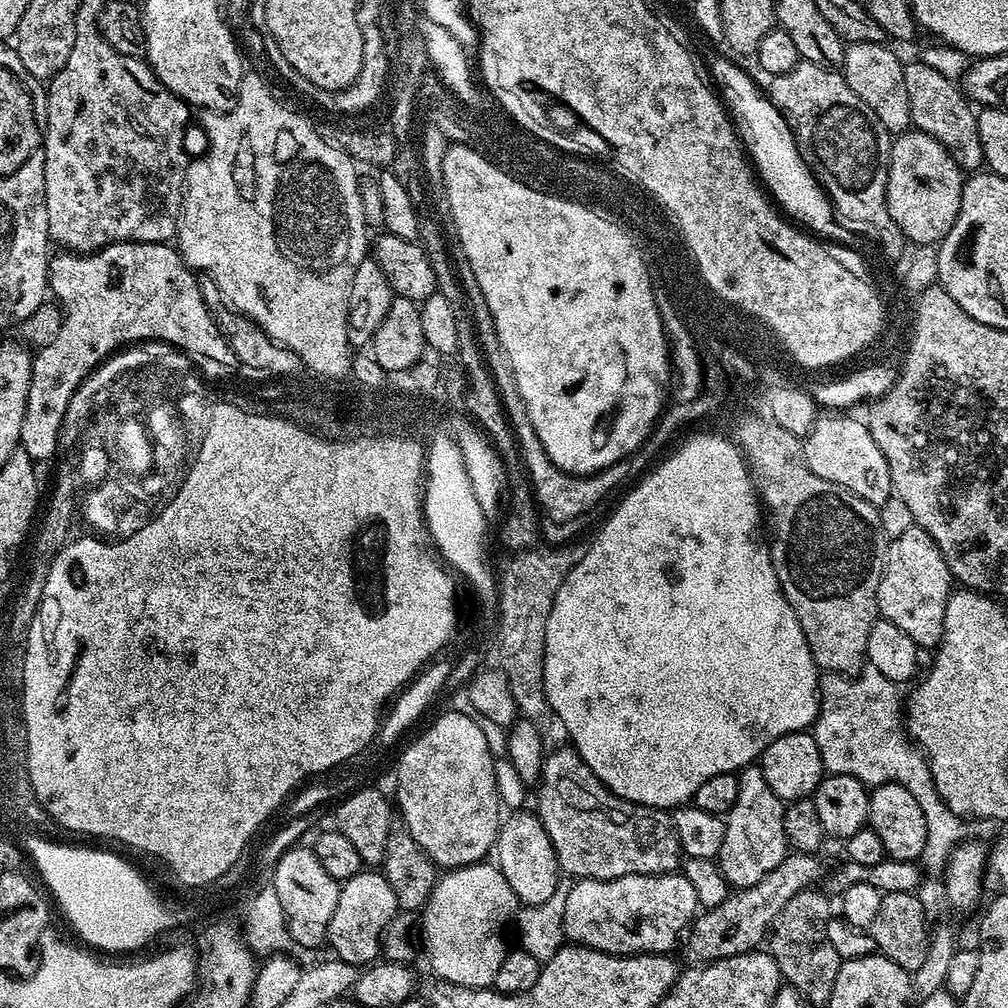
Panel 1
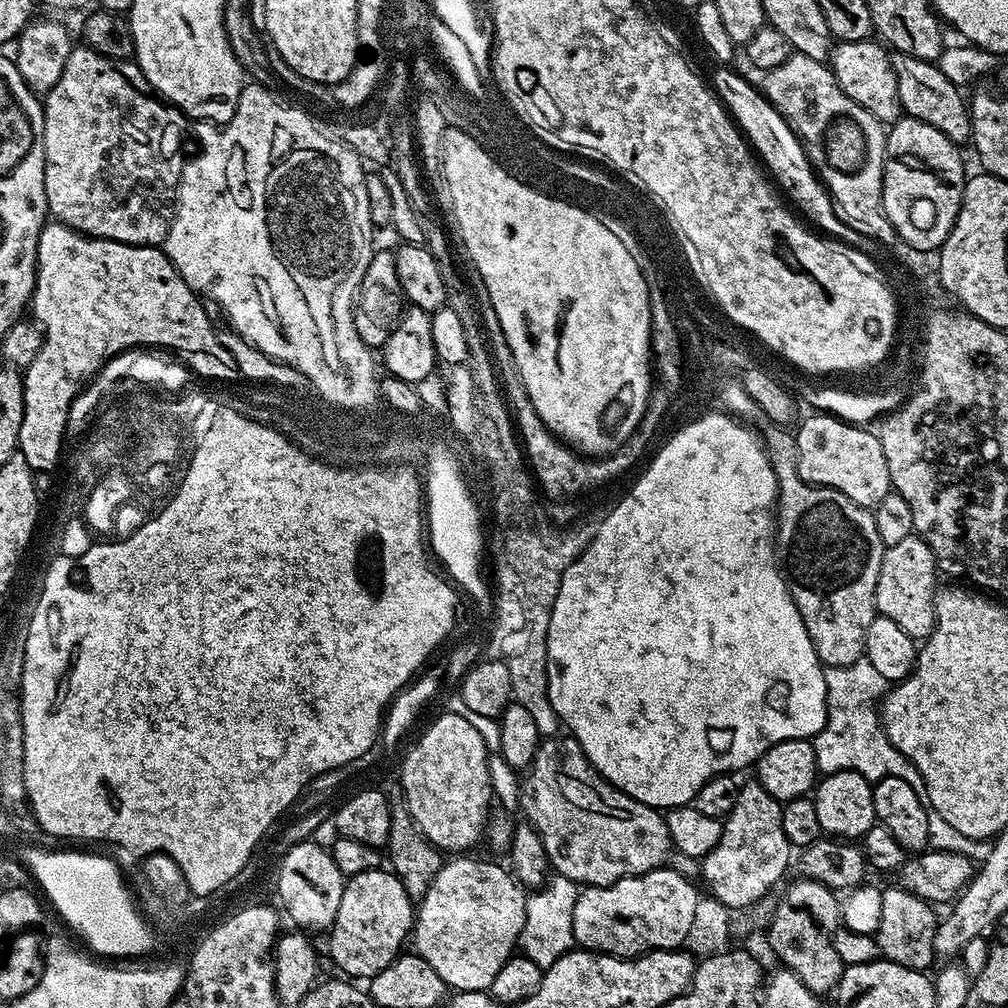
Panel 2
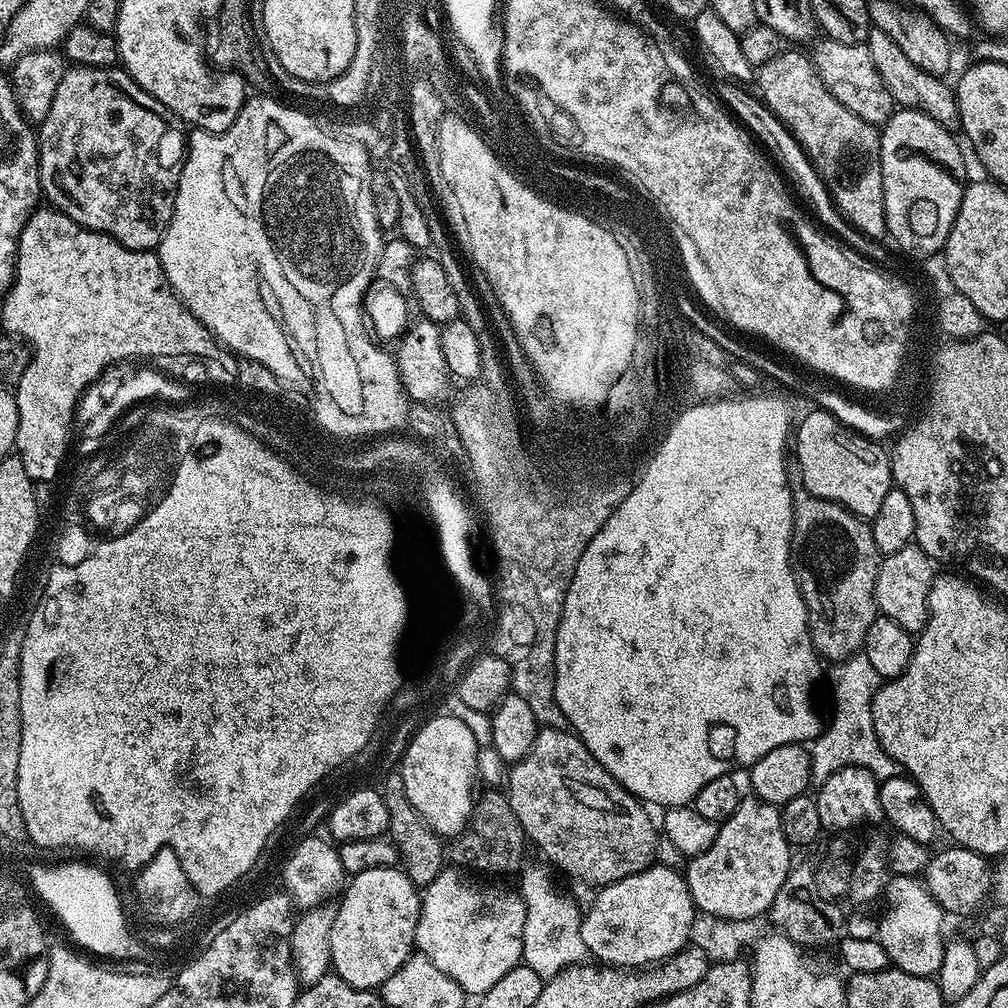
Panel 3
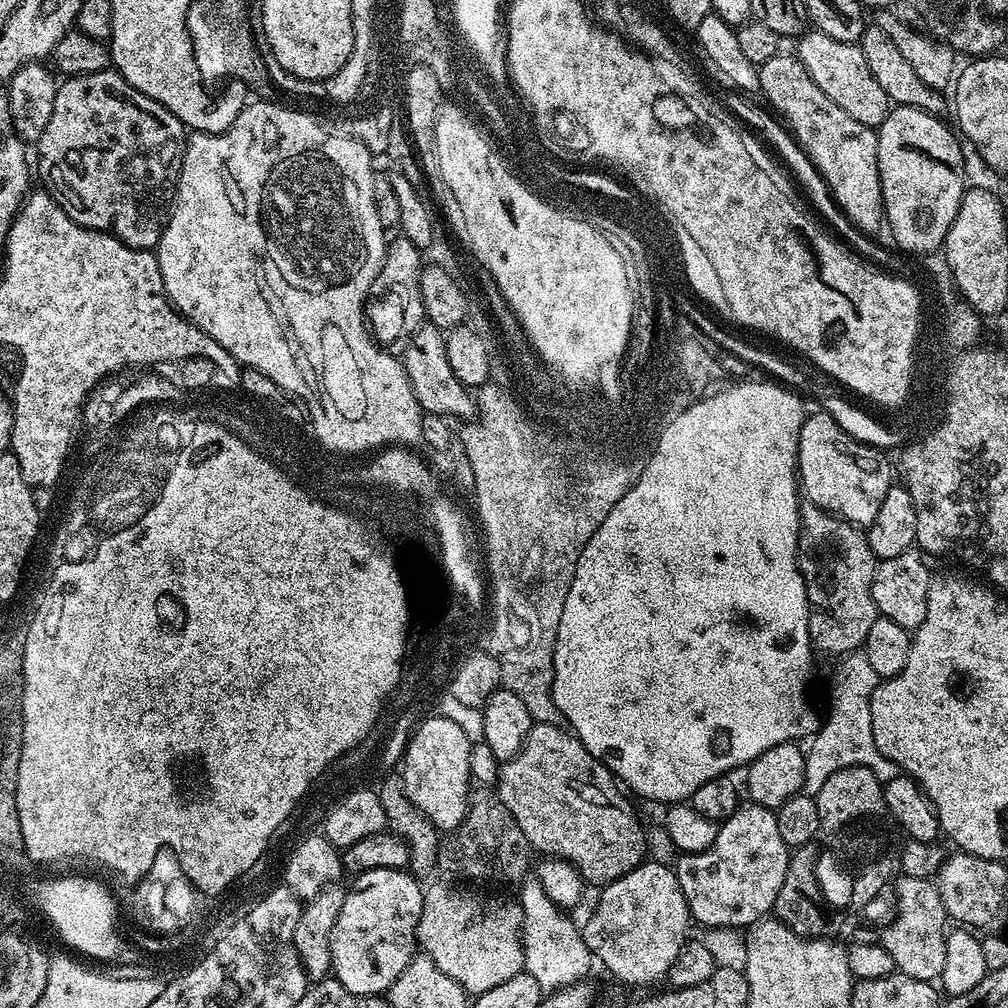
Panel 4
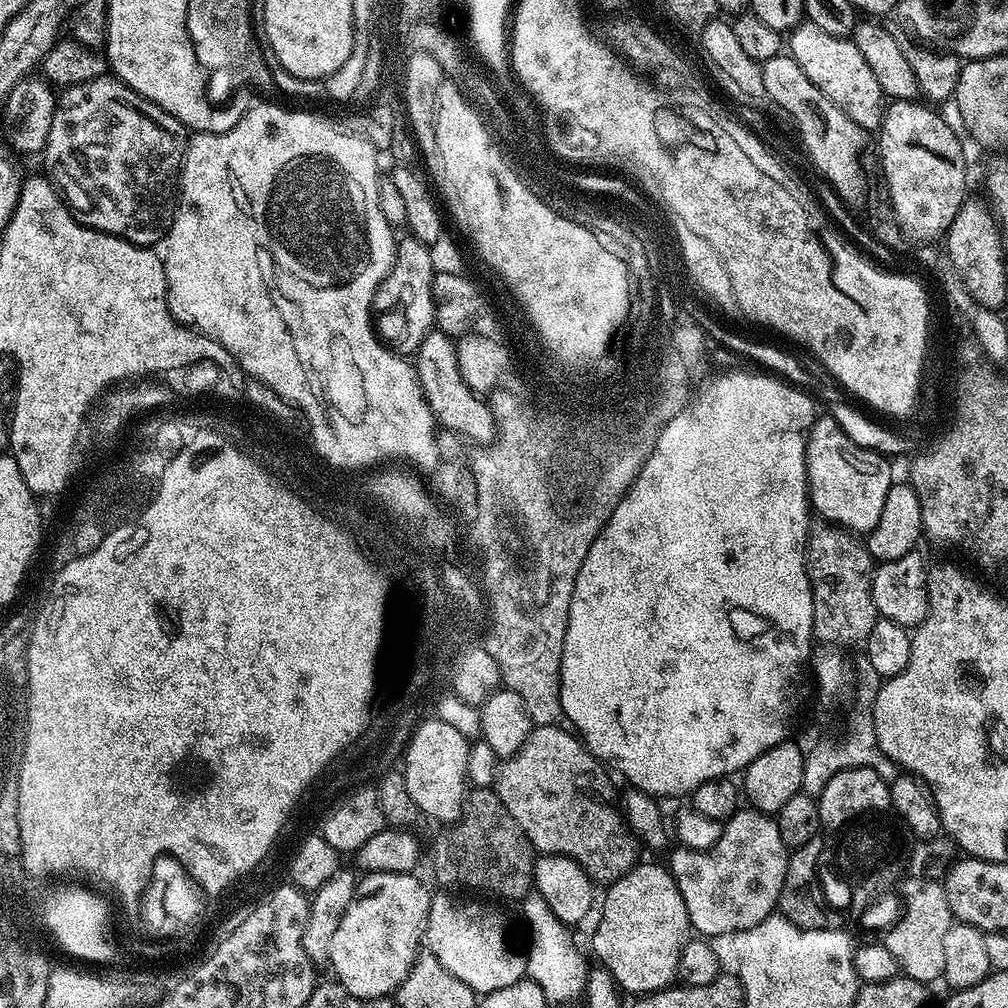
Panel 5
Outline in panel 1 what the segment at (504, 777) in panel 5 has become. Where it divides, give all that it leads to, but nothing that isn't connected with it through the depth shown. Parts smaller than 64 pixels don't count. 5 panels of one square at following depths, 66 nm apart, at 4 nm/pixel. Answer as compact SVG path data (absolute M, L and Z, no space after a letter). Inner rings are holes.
M565 746L565 748L556 750L553 753L551 751L545 757L537 790L538 806L536 806L536 813L544 827L546 827L546 832L550 836L551 845L554 846L555 856L558 858L561 871L565 875L570 874L572 878L575 879L613 880L614 878L622 878L623 876L662 876L675 873L677 869L681 867L682 853L680 850L680 843L678 842L678 834L672 825L671 815L663 808L647 808L641 804L630 802L618 794L614 794L598 777L596 777L594 772L586 766L585 760L576 753L575 749Z

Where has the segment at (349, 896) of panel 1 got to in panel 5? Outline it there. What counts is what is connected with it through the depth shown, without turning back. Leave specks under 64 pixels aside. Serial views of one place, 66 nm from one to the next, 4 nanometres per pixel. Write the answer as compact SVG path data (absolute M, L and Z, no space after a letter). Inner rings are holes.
M370 872L357 883L356 897L338 922L327 959L336 971L335 979L347 992L363 1000L388 998L395 993L421 951L429 901L430 892L416 874Z

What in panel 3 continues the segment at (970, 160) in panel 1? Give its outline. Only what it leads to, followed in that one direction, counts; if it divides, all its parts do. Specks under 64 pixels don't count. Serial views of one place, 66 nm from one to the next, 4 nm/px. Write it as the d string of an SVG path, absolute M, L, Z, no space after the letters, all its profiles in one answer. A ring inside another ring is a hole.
M872 28L866 43L870 56L874 58L874 64L878 66L878 74L882 74L882 82L890 90L893 101L900 108L913 108L915 112L921 112L934 118L934 122L938 122L946 129L959 129L960 115L956 93L949 81L947 84L947 79L914 66L914 62L910 62L910 58L906 58L906 54L902 54L902 49L894 43L894 38L886 38L882 30Z

